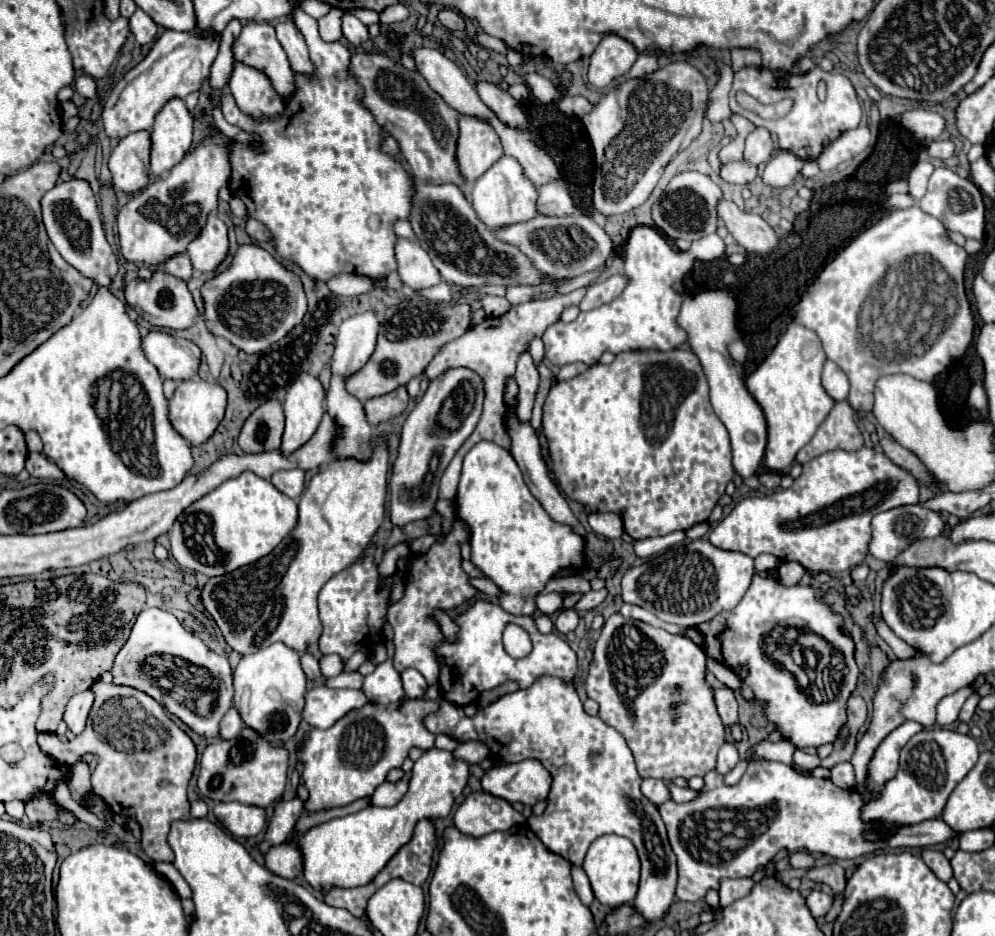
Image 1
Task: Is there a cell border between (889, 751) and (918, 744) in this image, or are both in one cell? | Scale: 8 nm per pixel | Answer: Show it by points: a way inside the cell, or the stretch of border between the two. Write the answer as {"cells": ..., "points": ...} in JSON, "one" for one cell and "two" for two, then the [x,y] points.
{"cells":"two","points":[[880,788],[887,781],[895,778],[897,771],[899,771],[901,749],[909,742],[913,735],[920,733],[924,728]]}

